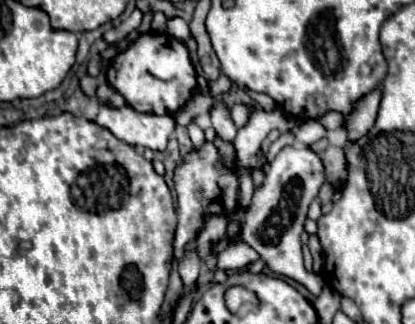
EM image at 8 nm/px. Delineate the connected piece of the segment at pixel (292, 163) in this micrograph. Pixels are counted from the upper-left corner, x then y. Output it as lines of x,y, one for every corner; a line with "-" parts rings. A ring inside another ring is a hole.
291,145
283,147
279,155
271,161
263,187
255,191
249,211
243,213
239,209
235,215
229,217
241,223
239,239
247,241
273,273
281,273
281,275
295,279
297,283
305,285
313,295
319,295
325,283
321,275
307,271
303,265
301,233
303,233
303,225
307,219
309,203
317,197
323,183
325,183
325,165
319,153
315,153
307,145
305,147
291,147

